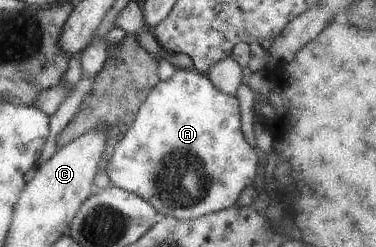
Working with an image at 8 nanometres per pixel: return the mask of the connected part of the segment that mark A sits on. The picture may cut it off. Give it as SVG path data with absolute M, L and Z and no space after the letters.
M192 67L185 69L175 68L175 72L173 72L171 78L167 78L167 80L163 80L162 82L157 81L157 84L147 93L147 96L145 96L143 102L139 105L131 124L125 129L123 136L121 136L117 144L113 147L109 155L109 160L107 160L107 164L105 165L104 173L108 176L109 185L127 190L127 192L139 196L147 204L151 204L155 212L158 212L163 217L187 220L233 206L239 196L239 192L245 186L252 184L255 174L257 174L257 154L255 154L253 147L249 146L245 141L243 133L241 133L240 124L239 107L237 106L237 99L235 97L221 94L217 88L211 86L211 82L207 80L206 74L201 74Z

